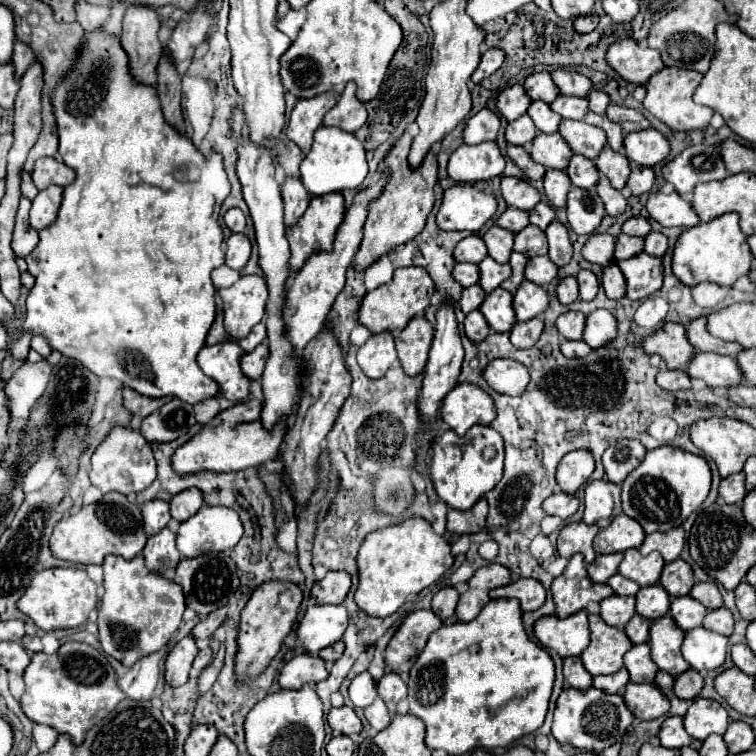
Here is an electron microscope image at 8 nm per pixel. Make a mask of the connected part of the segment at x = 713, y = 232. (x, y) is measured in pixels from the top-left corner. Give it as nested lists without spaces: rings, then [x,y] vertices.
[[[724,213],[710,223],[698,223],[690,229],[684,229],[672,253],[672,273],[690,287],[702,281],[710,281],[720,287],[732,287],[734,281],[742,275],[748,275],[750,269],[752,253],[746,245],[746,235],[740,231],[736,213]]]

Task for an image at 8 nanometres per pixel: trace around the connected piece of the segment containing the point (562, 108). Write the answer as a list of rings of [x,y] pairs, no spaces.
[[[558,95],[550,103],[552,111],[558,113],[564,119],[584,119],[588,113],[588,101],[584,97],[568,97],[568,95]]]

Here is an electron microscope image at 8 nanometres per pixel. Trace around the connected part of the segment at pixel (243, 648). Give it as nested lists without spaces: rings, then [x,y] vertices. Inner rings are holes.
[[[266,581],[262,583],[248,599],[242,619],[240,619],[240,635],[238,635],[238,657],[236,657],[236,673],[238,679],[250,681],[274,659],[284,637],[290,633],[298,607],[302,603],[302,589],[288,581]]]

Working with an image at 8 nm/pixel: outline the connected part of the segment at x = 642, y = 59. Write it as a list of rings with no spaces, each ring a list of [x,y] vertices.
[[[634,39],[612,43],[606,53],[606,61],[624,81],[634,85],[644,85],[654,73],[664,67],[656,49],[642,49]]]

